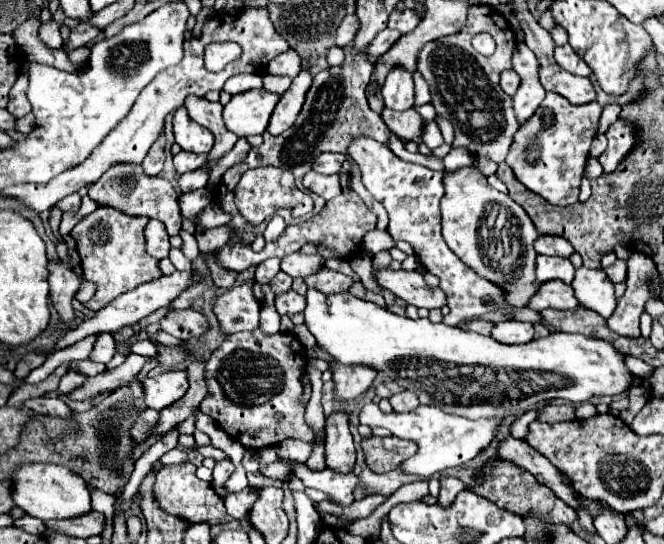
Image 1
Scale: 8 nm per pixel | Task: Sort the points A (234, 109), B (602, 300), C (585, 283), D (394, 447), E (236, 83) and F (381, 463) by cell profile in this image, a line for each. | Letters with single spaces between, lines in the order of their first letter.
A
B C
D F
E

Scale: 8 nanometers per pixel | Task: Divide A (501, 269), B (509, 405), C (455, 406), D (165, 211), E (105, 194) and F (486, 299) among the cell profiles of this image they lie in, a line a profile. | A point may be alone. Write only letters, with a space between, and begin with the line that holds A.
A
B C
D E
F

